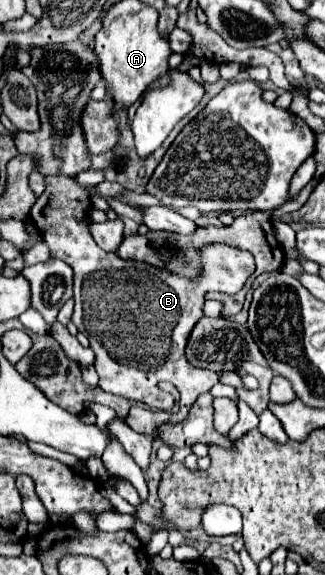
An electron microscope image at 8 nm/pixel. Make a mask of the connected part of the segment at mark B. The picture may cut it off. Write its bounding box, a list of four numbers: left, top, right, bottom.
[29,175,255,421]

